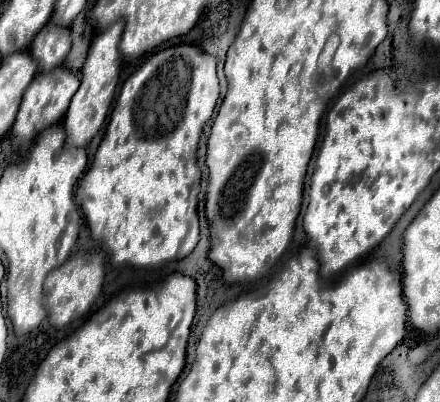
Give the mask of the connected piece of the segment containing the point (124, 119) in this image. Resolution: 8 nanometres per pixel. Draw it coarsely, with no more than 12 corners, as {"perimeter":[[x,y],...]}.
{"perimeter":[[151,55],[77,199],[115,269],[199,241],[215,57]]}

